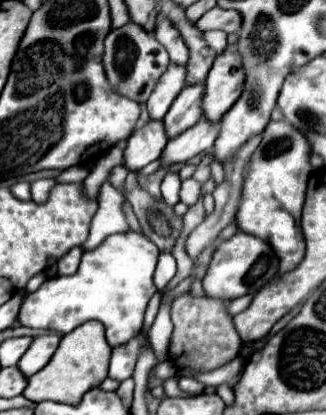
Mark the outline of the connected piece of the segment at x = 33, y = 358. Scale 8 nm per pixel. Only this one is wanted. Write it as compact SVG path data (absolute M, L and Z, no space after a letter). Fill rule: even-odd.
M47 334L47 336L37 336L33 340L33 344L29 346L29 350L23 354L23 358L19 360L19 370L25 376L33 376L35 372L39 372L55 354L57 346L59 346L59 334Z

